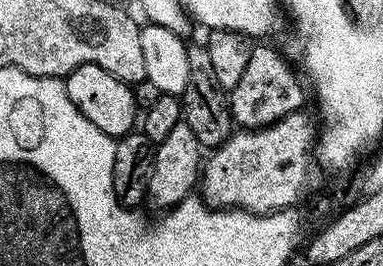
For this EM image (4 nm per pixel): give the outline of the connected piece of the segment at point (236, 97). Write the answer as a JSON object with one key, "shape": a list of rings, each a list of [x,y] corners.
{"shape":[[[266,42],[254,44],[252,58],[248,58],[248,67],[245,68],[244,75],[240,77],[240,82],[236,82],[236,86],[228,92],[230,117],[242,130],[266,128],[269,124],[275,124],[277,120],[283,120],[285,116],[290,116],[307,107],[305,104],[308,88],[303,77],[297,71],[294,73],[282,61],[282,56],[276,49],[262,43]]]}

